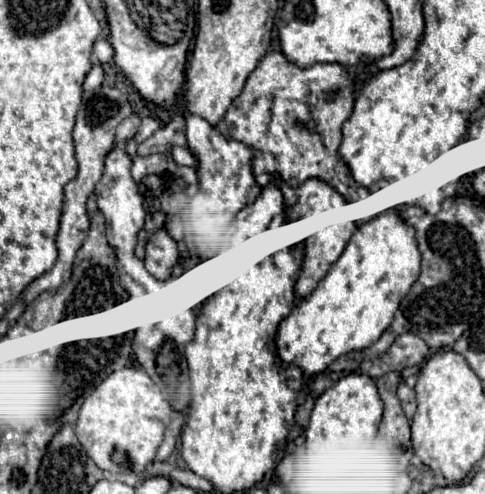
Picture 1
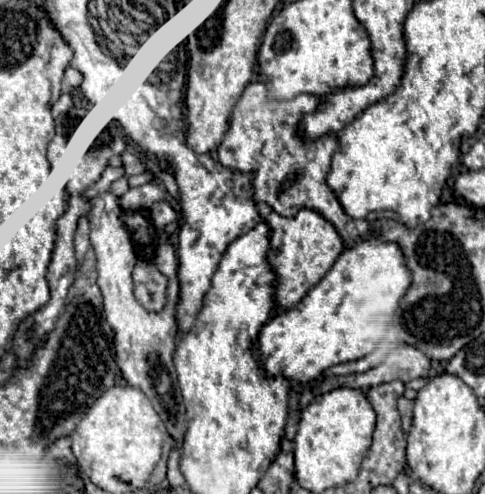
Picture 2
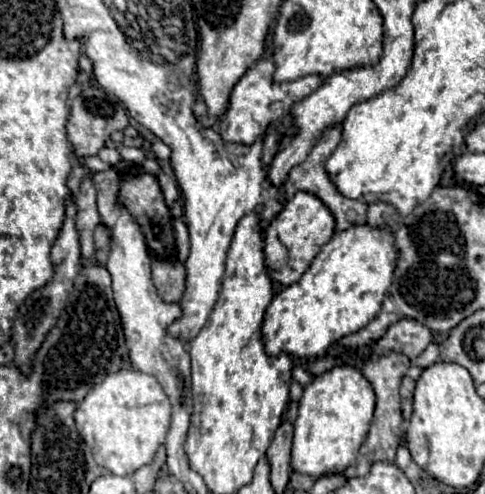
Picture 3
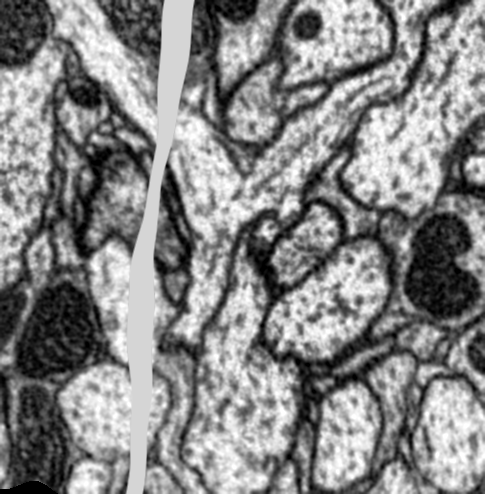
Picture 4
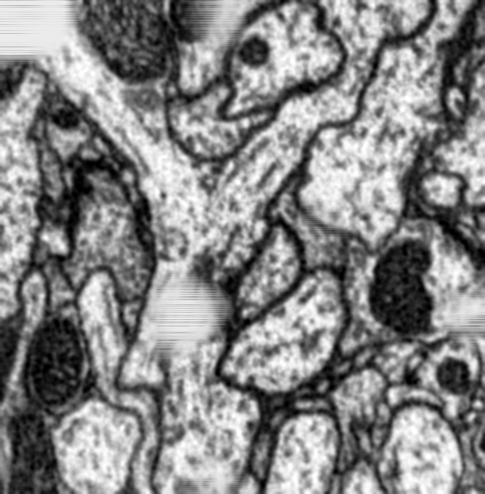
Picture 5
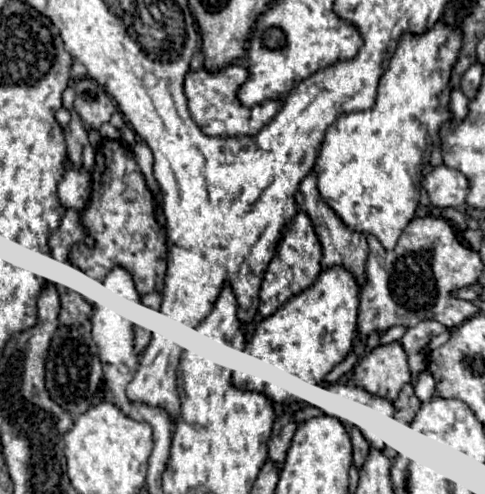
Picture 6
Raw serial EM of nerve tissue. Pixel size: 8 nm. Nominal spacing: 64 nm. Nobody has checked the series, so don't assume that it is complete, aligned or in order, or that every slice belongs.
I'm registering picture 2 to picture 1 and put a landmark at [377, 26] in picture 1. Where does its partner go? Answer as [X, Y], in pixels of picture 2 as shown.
[361, 53]

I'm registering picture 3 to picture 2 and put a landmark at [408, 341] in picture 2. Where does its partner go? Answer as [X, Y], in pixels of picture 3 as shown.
[406, 315]

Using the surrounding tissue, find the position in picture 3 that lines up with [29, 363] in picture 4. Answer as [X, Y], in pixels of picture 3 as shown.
[52, 376]

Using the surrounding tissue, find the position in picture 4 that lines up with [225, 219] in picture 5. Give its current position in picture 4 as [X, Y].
[261, 203]

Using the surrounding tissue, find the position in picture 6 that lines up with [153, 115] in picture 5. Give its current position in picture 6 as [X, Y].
[172, 98]

